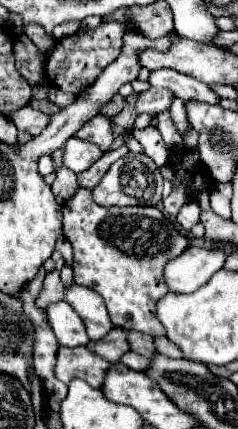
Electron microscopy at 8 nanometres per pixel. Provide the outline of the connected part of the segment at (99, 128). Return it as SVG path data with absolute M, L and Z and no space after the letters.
M95 116L91 122L87 122L87 126L83 126L79 130L79 134L75 134L81 140L93 142L97 146L101 146L103 152L107 152L115 140L115 132L113 132L113 124L105 118L105 116Z

